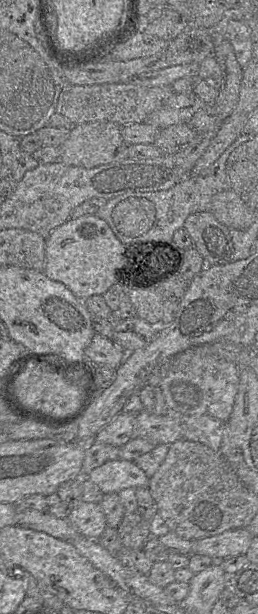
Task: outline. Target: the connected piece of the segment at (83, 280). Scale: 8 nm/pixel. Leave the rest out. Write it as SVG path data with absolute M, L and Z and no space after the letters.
M96 215L69 218L45 240L44 274L49 279L62 283L80 300L103 295L117 282L116 275L125 264L125 246L107 223Z

